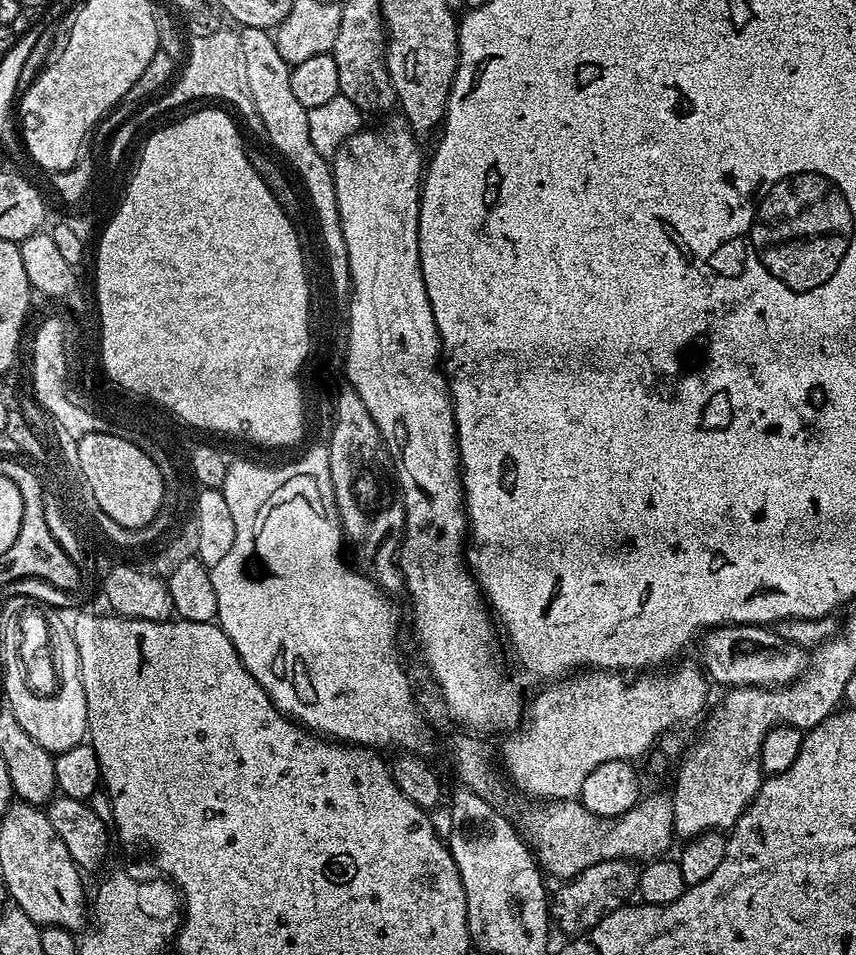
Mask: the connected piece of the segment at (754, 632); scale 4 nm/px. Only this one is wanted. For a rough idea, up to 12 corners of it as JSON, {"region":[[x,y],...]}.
{"region":[[724,624],[698,640],[713,685],[783,688],[805,649],[759,624]]}

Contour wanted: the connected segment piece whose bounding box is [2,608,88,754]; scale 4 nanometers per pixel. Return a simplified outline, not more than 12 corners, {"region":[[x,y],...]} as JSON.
{"region":[[44,612],[58,687],[40,696],[2,680],[2,696],[42,750],[88,735],[86,690],[69,621]]}

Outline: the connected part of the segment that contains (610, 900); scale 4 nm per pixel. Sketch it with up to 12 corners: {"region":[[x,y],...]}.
{"region":[[603,860],[559,885],[550,916],[571,938],[637,895],[630,860]]}

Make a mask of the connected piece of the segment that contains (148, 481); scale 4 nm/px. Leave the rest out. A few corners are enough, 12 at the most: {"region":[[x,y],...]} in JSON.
{"region":[[115,431],[76,440],[98,505],[122,527],[164,507],[164,480]]}

